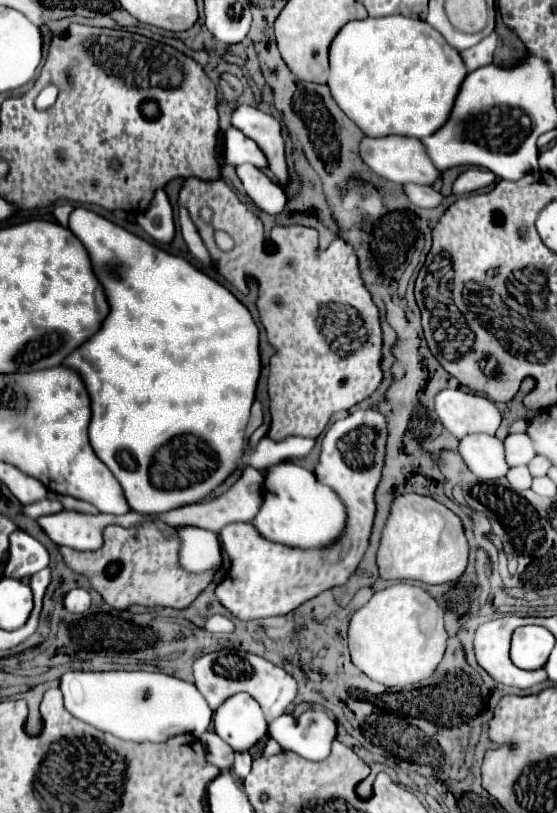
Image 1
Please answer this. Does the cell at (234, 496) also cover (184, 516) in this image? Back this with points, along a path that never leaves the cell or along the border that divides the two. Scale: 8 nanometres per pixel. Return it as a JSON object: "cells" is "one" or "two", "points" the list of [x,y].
{"cells":"one","points":[[211,508]]}

